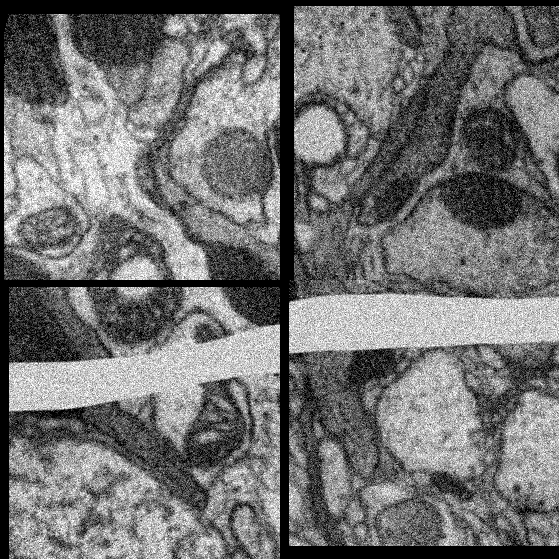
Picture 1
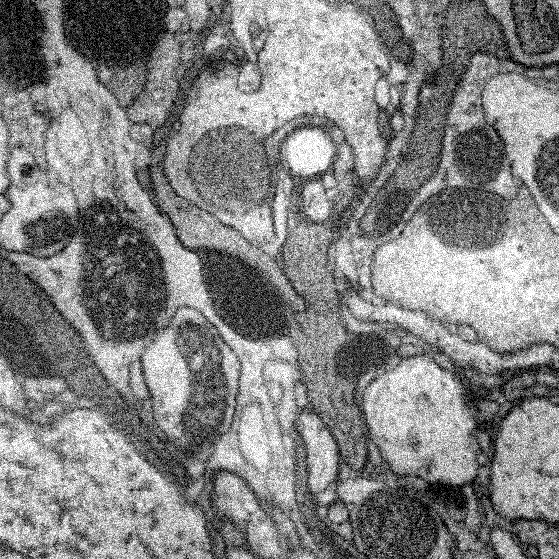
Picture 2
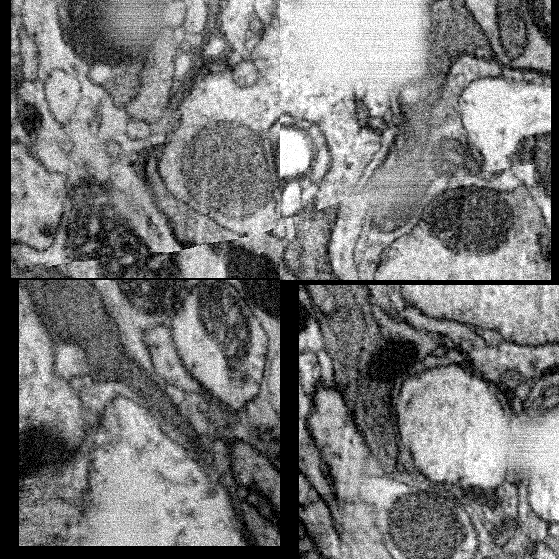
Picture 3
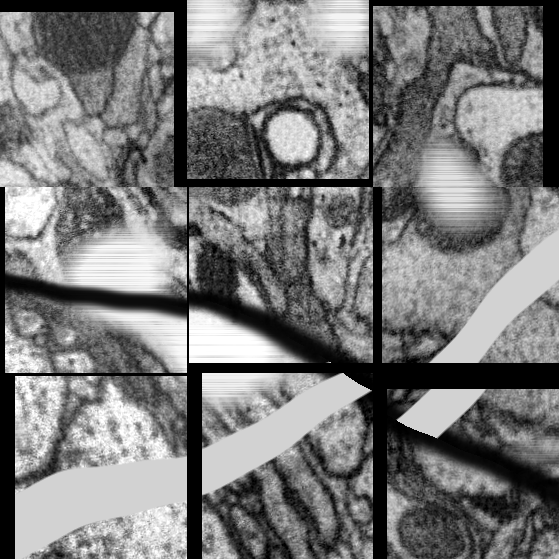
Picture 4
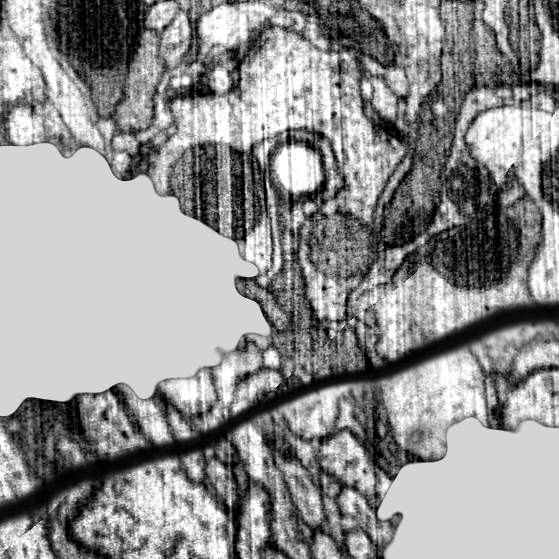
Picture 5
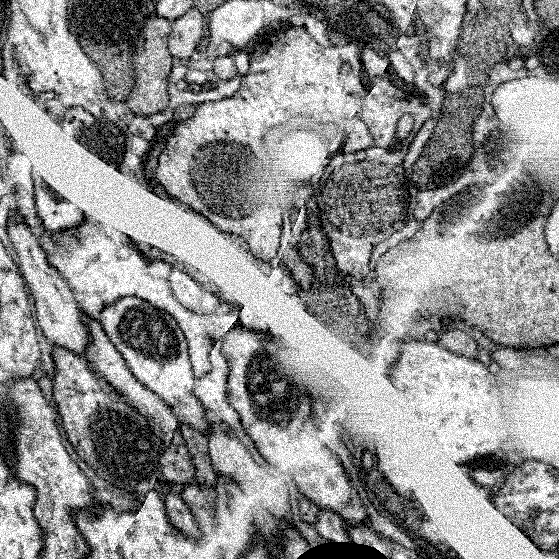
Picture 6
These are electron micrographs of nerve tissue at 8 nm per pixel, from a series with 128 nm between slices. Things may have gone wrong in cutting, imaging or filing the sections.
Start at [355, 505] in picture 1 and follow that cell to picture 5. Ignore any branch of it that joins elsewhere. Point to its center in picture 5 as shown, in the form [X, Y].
[332, 487]

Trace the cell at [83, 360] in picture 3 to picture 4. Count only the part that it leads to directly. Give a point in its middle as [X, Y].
[30, 322]

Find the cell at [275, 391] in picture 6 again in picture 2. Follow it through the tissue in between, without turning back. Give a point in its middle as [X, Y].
[322, 451]

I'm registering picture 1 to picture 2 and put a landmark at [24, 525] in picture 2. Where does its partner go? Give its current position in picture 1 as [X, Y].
[34, 557]

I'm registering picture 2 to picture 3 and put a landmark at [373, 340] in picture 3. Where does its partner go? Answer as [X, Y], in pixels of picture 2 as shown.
[341, 338]

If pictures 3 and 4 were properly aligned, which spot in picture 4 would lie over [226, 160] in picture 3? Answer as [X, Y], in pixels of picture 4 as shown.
[209, 147]

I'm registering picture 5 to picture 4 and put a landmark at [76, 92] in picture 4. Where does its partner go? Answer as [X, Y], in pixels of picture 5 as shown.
[89, 99]

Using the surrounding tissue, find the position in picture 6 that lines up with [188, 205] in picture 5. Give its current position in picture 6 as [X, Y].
[202, 190]

